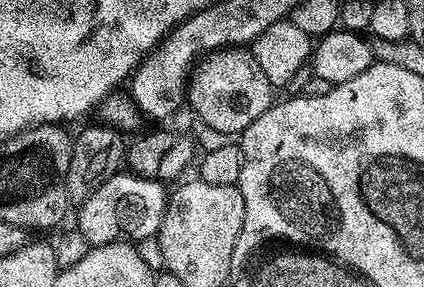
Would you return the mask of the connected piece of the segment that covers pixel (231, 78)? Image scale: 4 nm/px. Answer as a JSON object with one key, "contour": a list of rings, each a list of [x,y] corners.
{"contour":[[[230,46],[204,53],[188,74],[187,104],[213,132],[240,134],[273,103],[275,89],[267,82],[263,70],[259,70],[259,62],[255,62],[248,47]]]}

